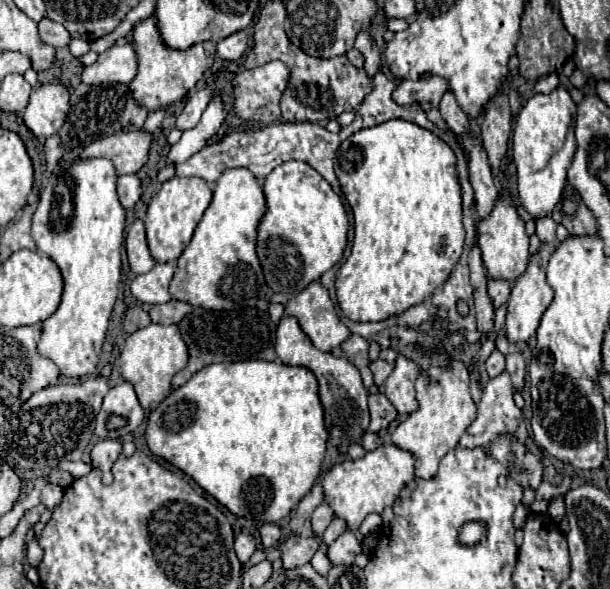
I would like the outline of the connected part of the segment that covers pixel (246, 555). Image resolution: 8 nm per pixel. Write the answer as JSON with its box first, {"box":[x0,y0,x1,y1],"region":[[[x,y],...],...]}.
{"box":[234,533,256,563],"region":[[[240,533],[240,535],[236,537],[236,541],[234,541],[234,551],[236,551],[240,563],[246,563],[246,561],[250,559],[250,555],[254,553],[254,549],[256,549],[256,539],[254,539],[252,535]]]}

